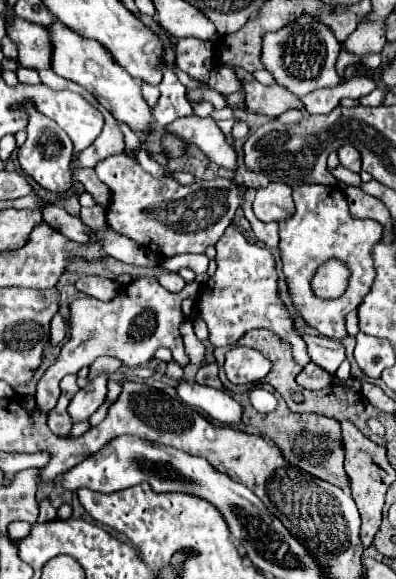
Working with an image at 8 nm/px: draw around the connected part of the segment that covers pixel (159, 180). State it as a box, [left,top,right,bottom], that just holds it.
[95,153,245,257]

